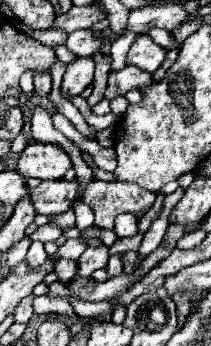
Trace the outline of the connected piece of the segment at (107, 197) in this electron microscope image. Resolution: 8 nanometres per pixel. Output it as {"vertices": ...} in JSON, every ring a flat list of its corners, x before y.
{"vertices":[[92,180,92,182,84,188,82,196,72,202,72,206,78,204,78,202,88,204,88,206,92,208,92,212,94,212,94,218,96,218,94,224,100,226,100,228,104,228,104,230,114,230,114,220,116,220,118,214,124,214,124,212,130,212,130,214,134,214,134,216,144,214,144,212,148,212,148,208,154,204,154,200,156,200,156,194,152,194,152,192,148,192,148,190,144,190,142,186,136,186,136,184]]}

